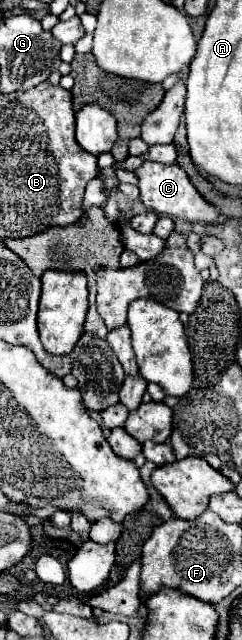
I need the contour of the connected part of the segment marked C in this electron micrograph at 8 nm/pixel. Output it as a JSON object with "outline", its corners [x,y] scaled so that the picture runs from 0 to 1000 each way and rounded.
{"outline":[[[595,253],[570,266],[570,294],[579,294],[579,313],[603,325],[653,331],[653,334],[702,334],[777,347],[893,347],[909,341],[909,328],[851,316],[835,303],[802,294],[777,272],[736,256],[661,256],[661,253]]]}

